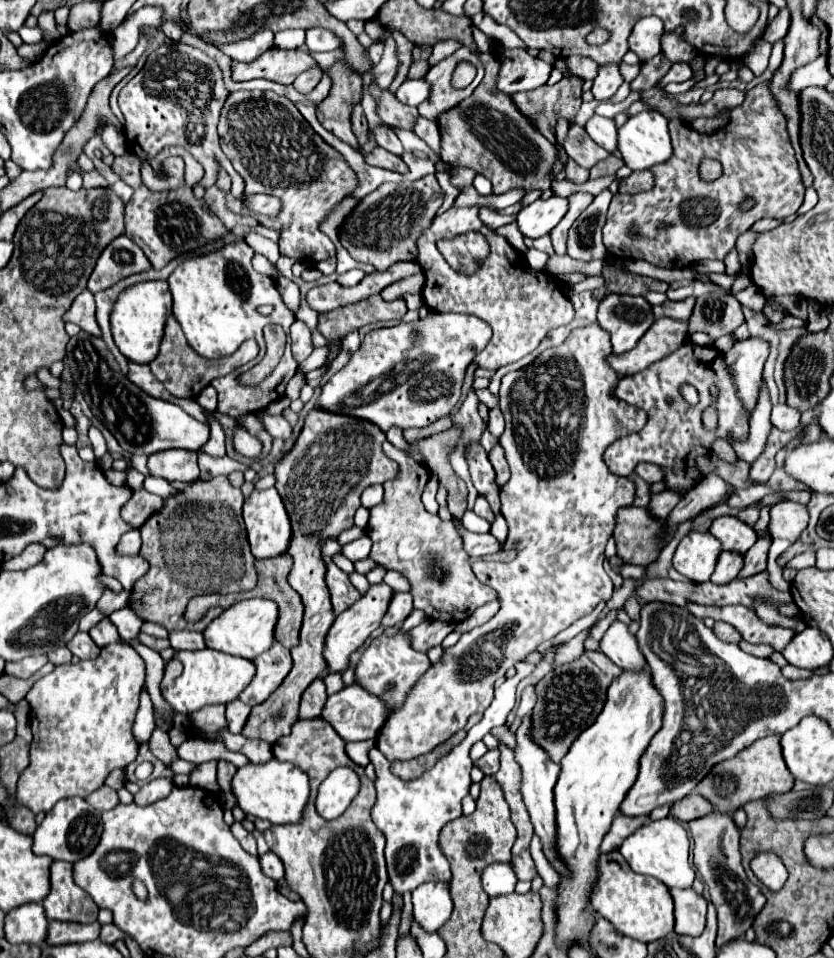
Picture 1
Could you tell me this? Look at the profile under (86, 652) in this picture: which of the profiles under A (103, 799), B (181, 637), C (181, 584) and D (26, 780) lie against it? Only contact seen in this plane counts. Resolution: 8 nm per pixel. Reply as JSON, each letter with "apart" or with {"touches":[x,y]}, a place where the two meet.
{"A":"apart","B":"apart","C":"apart","D":{"touches":[91,658]}}

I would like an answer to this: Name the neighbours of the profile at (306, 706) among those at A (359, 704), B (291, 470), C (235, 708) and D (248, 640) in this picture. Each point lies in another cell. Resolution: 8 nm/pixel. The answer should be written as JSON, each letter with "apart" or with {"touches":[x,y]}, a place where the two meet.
{"A":{"touches":[323,705]},"B":{"touches":[303,693]},"C":"apart","D":"apart"}

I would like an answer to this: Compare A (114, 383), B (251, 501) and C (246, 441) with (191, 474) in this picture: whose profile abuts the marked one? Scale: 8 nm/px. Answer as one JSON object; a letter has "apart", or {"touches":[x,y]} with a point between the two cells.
{"A":{"touches":[173,448]},"B":"apart","C":"apart"}

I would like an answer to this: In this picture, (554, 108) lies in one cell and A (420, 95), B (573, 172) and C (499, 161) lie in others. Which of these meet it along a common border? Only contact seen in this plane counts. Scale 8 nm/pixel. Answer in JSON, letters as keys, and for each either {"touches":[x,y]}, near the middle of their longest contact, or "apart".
{"A":"apart","B":"apart","C":{"touches":[531,120]}}

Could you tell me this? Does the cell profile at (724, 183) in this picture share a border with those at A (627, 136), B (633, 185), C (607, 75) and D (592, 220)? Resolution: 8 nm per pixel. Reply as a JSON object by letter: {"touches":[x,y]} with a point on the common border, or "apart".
{"A":{"touches":[671,146]},"B":{"touches":[643,191]},"C":"apart","D":{"touches":[603,225]}}

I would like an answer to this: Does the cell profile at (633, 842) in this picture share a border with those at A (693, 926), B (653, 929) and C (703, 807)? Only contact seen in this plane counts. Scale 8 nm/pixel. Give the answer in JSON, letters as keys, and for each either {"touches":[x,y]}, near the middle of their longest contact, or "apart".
{"A":{"touches":[680,887]},"B":{"touches":[641,873]},"C":{"touches":[676,819]}}

